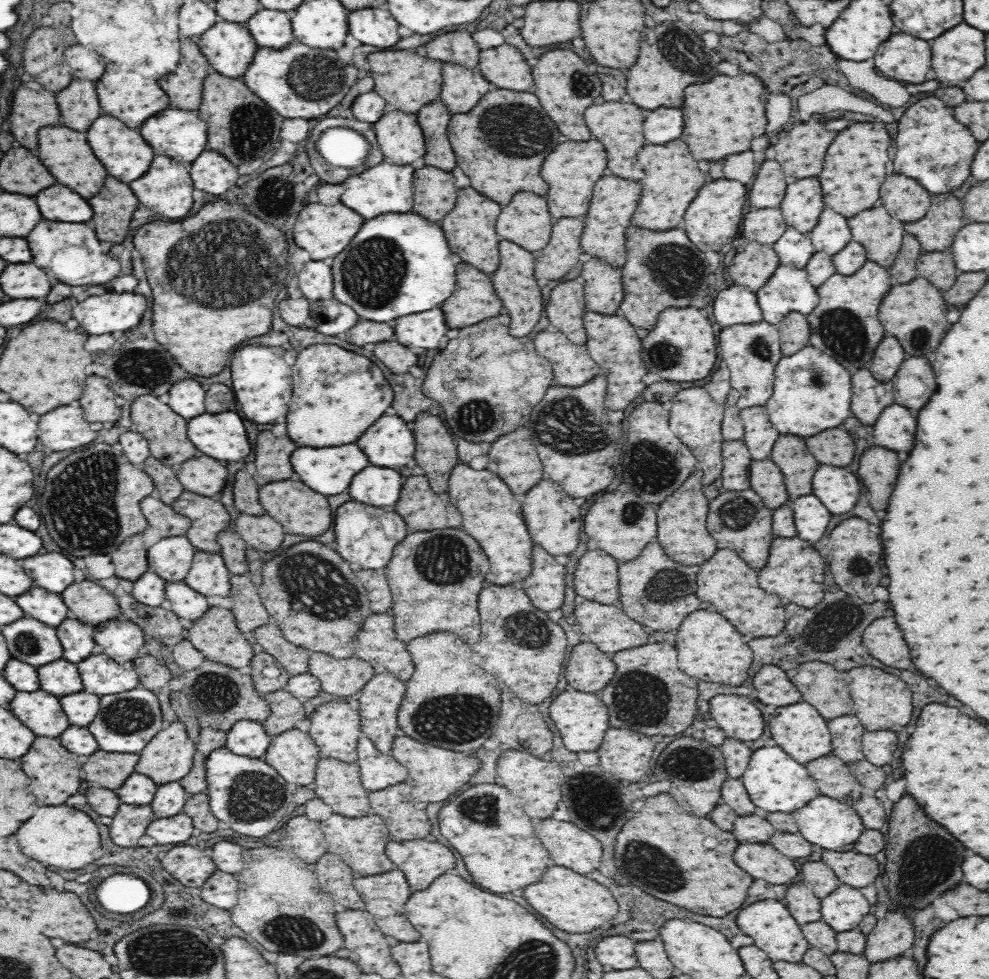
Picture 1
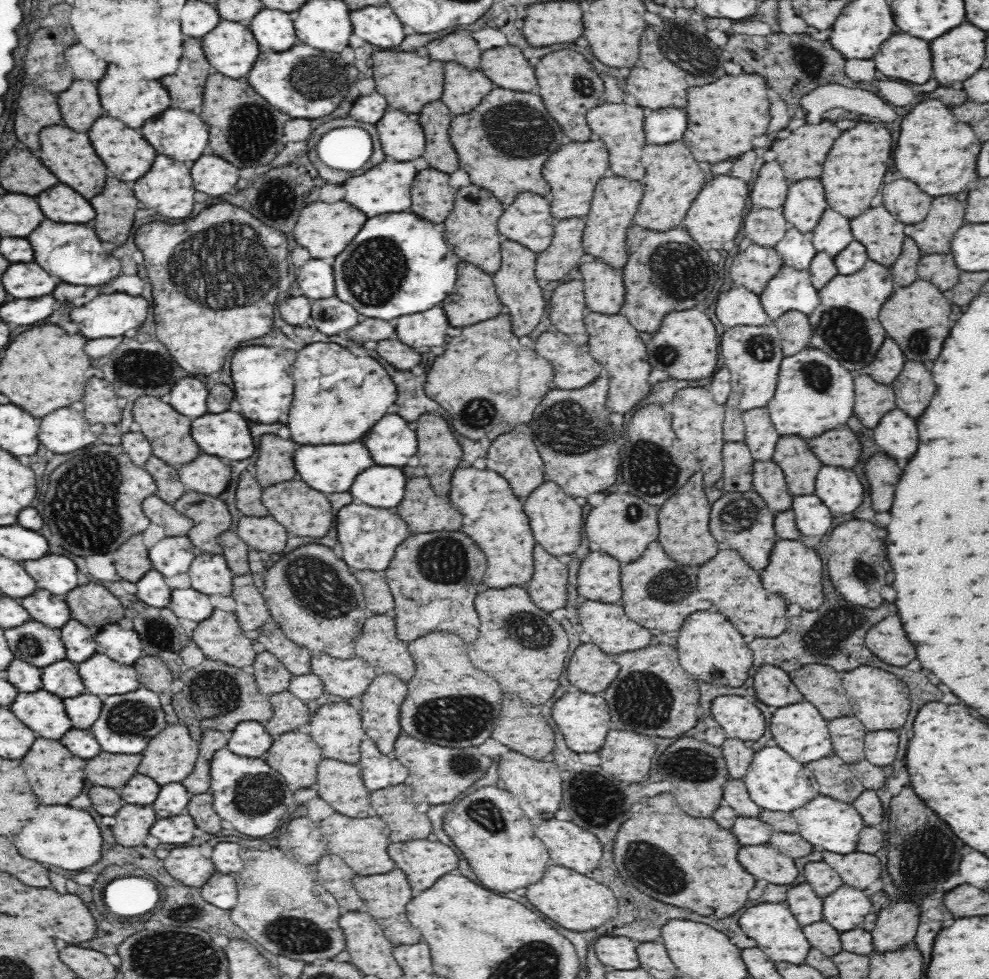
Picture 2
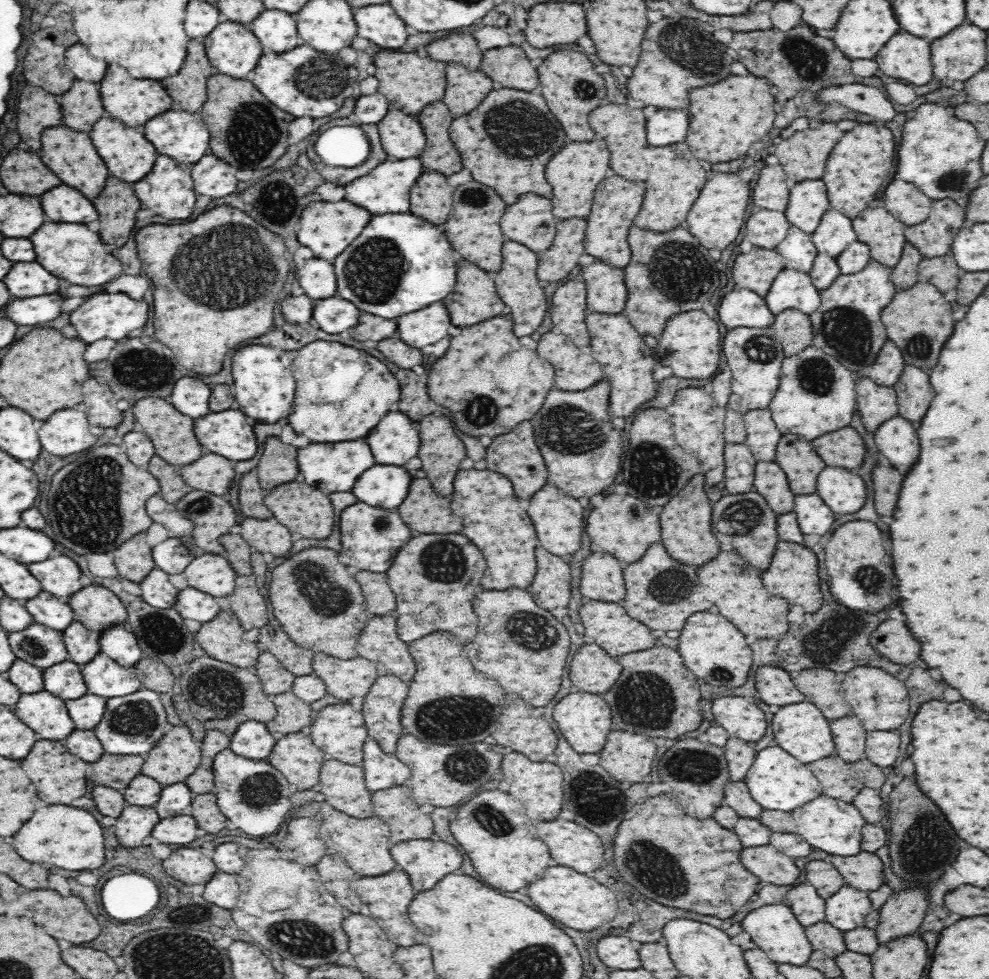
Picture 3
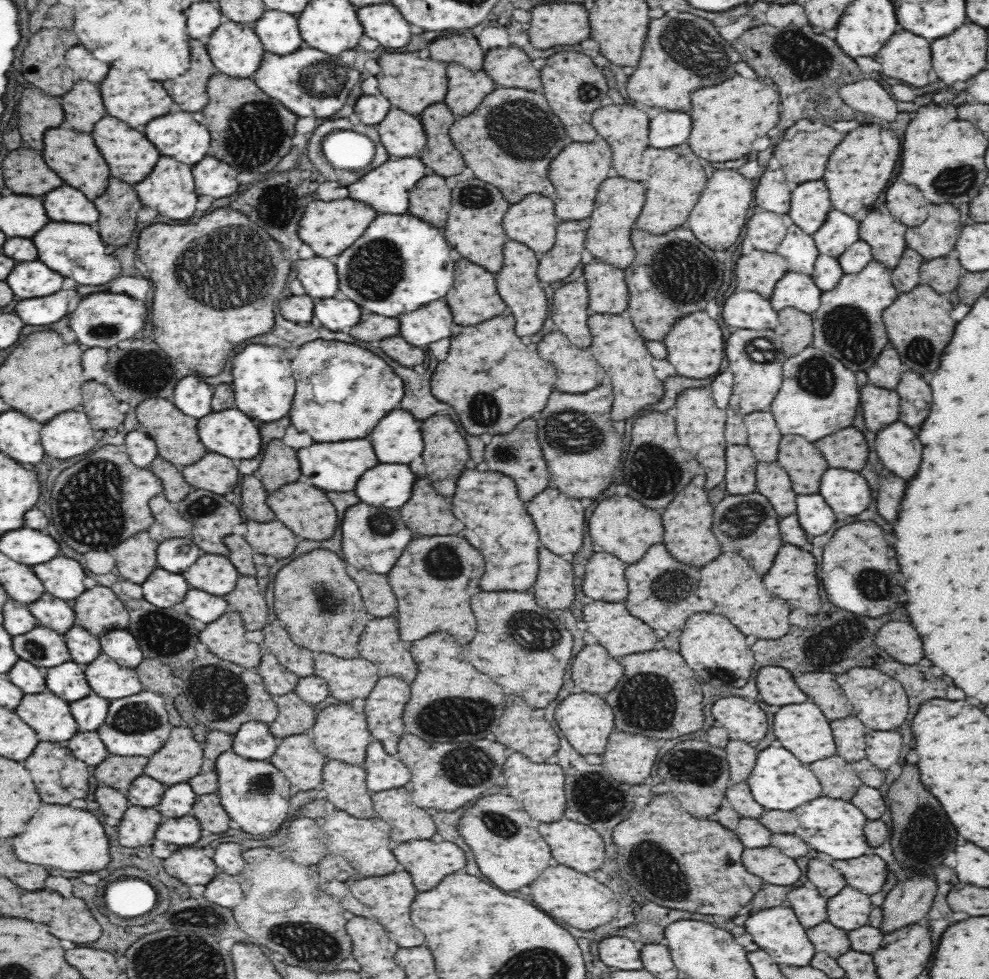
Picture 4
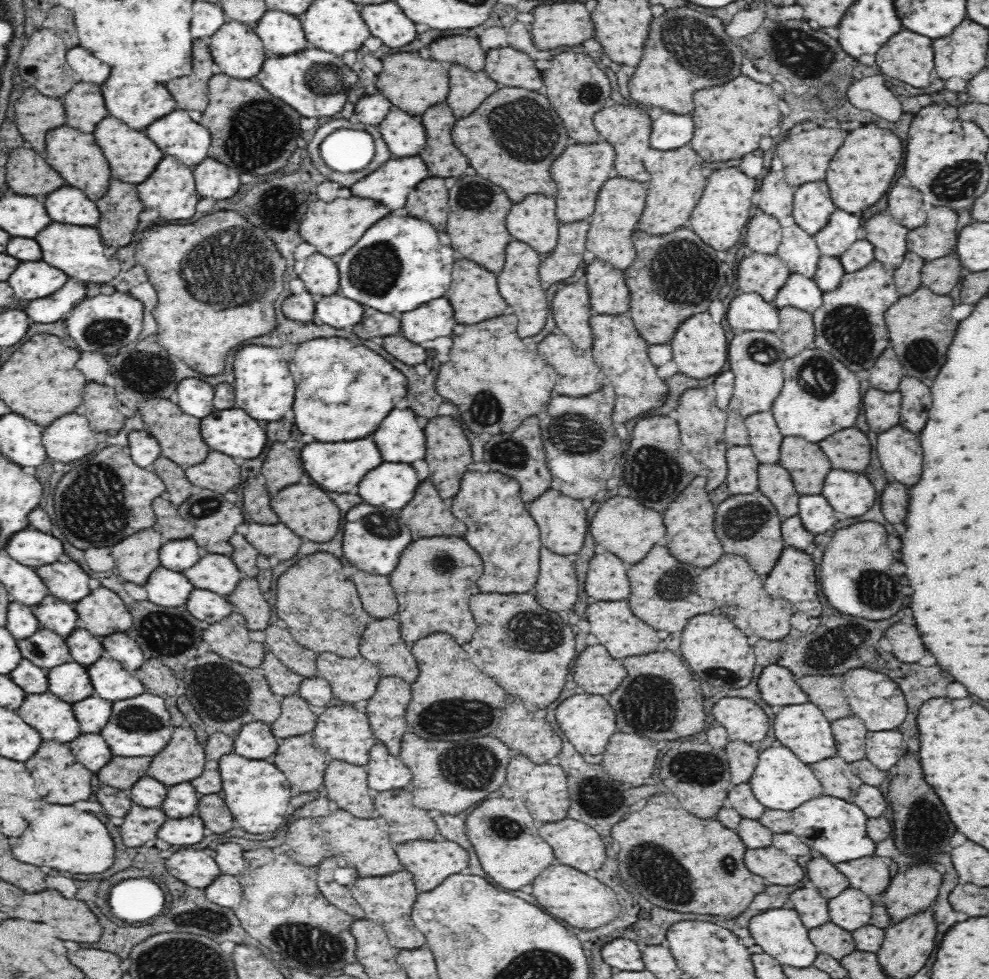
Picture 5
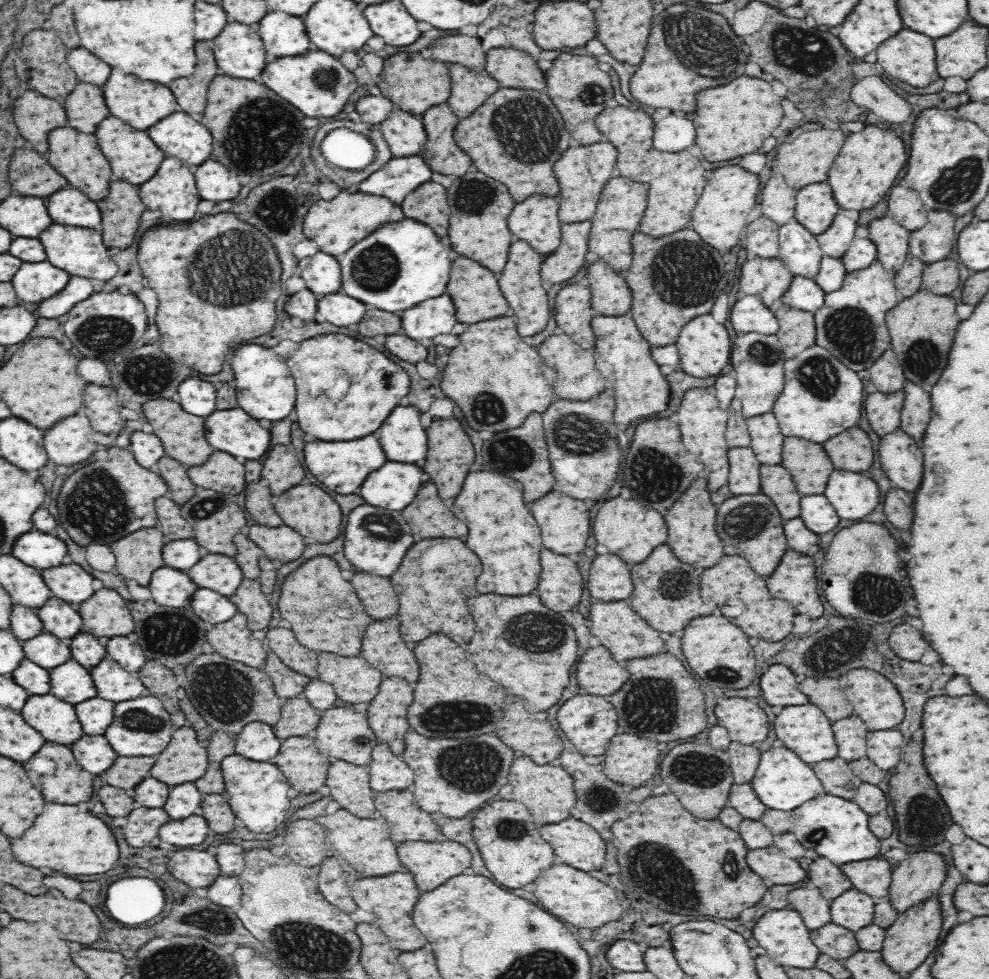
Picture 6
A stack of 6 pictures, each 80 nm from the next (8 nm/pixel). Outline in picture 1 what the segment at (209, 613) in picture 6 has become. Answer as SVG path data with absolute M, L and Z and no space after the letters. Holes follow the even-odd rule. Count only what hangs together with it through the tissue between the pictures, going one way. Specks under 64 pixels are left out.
M182 581L166 584L164 594L165 599L170 602L172 612L186 620L194 621L196 618L204 616L204 612L210 606L206 599L207 596L196 592Z

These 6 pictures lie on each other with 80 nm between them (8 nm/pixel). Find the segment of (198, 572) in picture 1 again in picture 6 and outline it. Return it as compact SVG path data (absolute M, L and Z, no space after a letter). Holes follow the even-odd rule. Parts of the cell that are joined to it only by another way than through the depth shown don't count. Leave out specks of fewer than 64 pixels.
M203 553L201 559L186 573L198 588L209 588L225 597L236 592L244 577L233 557L212 553Z

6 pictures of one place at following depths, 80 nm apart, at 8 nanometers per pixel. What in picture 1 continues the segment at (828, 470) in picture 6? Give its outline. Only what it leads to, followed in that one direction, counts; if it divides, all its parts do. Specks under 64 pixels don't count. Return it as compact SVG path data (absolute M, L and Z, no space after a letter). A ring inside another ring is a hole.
M779 434L770 458L778 465L784 475L784 483L790 500L812 494L812 476L818 462L808 452L802 438Z

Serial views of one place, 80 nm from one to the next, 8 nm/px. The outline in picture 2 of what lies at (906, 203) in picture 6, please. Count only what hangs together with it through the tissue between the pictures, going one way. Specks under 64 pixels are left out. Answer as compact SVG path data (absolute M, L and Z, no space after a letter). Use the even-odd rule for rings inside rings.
M906 178L884 184L880 192L884 206L890 210L890 214L904 224L922 222L932 204L932 198L928 198L928 194L924 194L914 182Z

